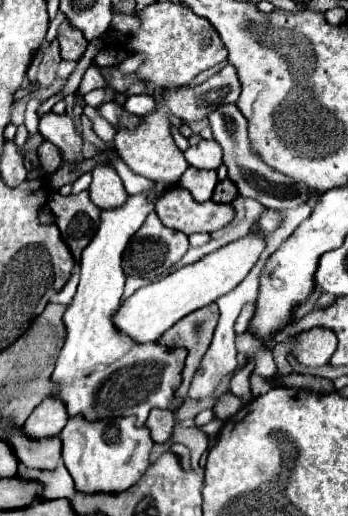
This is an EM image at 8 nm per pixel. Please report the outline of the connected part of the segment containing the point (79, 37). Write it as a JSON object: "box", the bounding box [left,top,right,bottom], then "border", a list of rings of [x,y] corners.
{"box":[58,22,88,62],"border":[[[62,22],[60,30],[58,30],[58,40],[60,40],[60,54],[64,60],[74,60],[78,62],[88,46],[88,40],[84,38],[84,34],[74,28],[70,22]]]}

